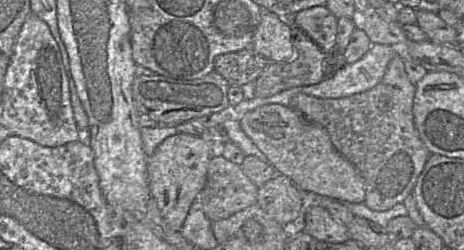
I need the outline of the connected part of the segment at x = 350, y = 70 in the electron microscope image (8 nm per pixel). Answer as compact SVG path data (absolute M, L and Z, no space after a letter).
M374 43L357 61L346 64L331 77L314 85L292 87L318 98L343 98L371 89L383 78L387 65L397 54L390 45Z

